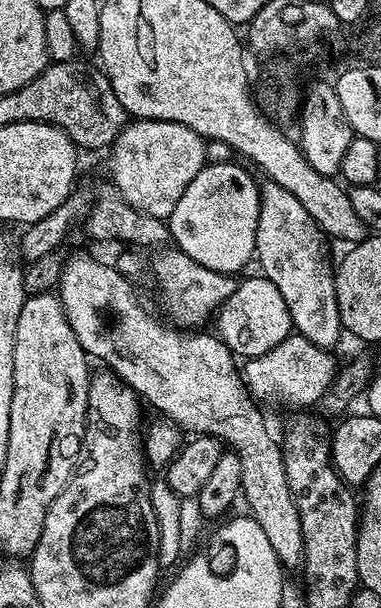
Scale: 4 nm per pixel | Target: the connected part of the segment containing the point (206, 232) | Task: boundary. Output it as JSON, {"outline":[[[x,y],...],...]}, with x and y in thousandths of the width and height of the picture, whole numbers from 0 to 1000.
{"outline":[[[575,265],[533,271],[441,359],[454,401],[556,446],[633,451],[633,442],[669,428],[682,327],[680,299],[664,298],[654,281],[633,278],[625,268]]]}

